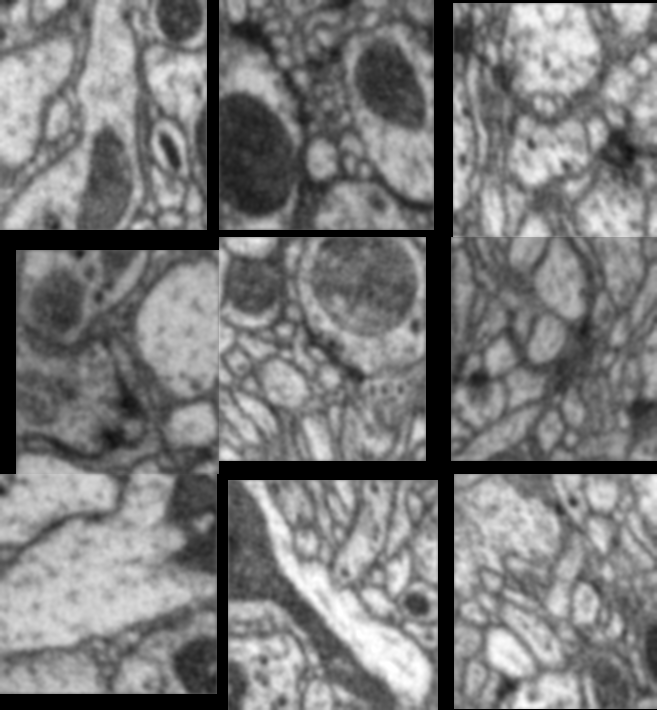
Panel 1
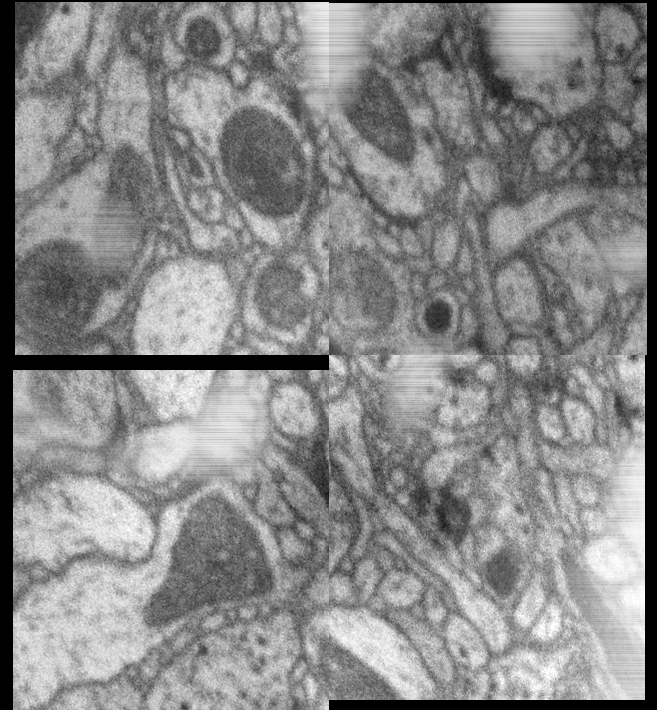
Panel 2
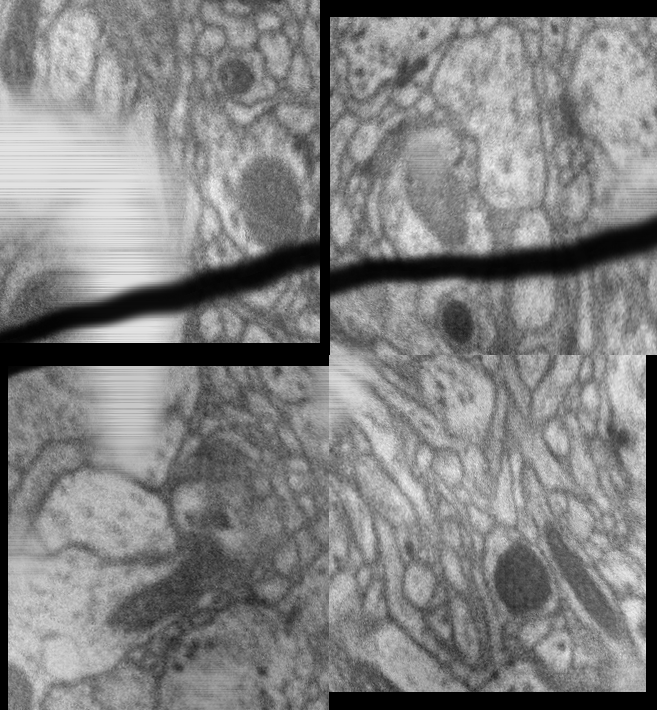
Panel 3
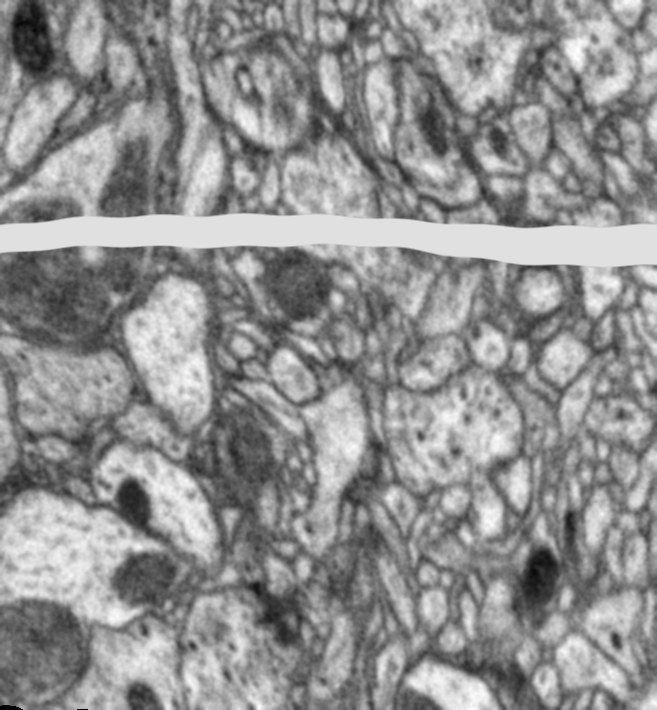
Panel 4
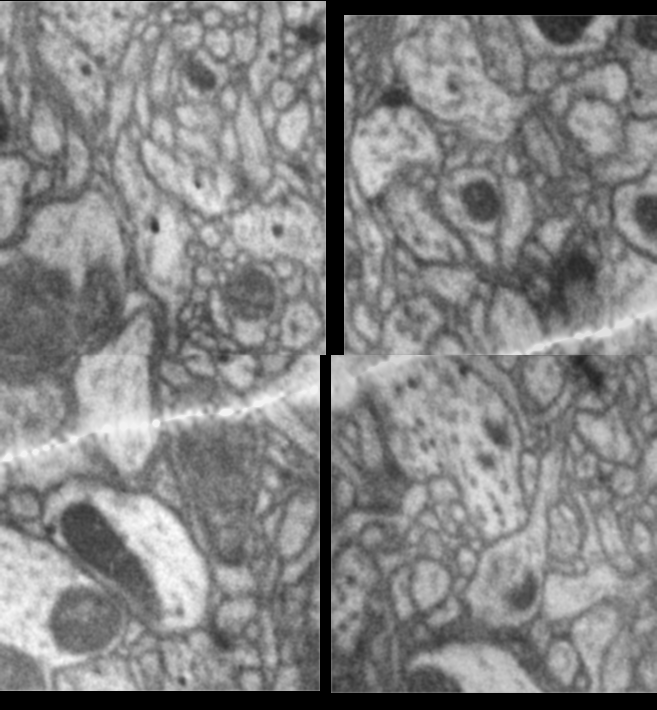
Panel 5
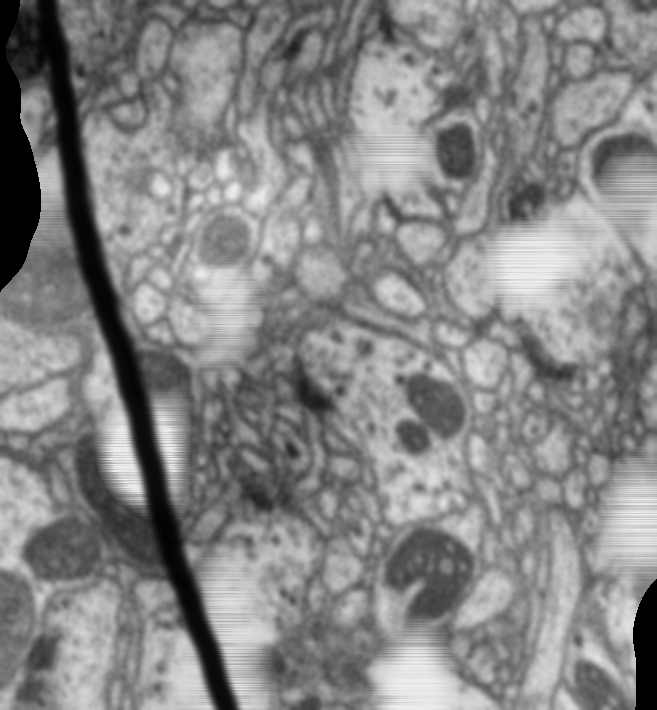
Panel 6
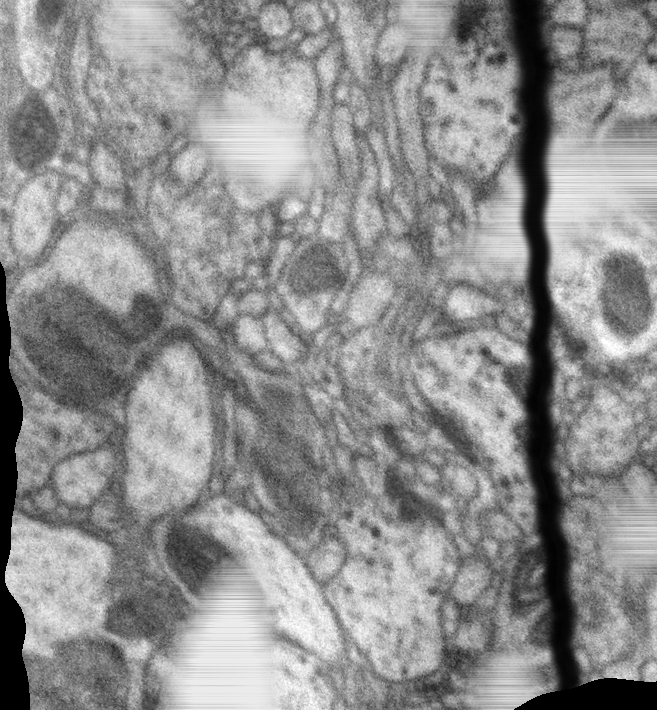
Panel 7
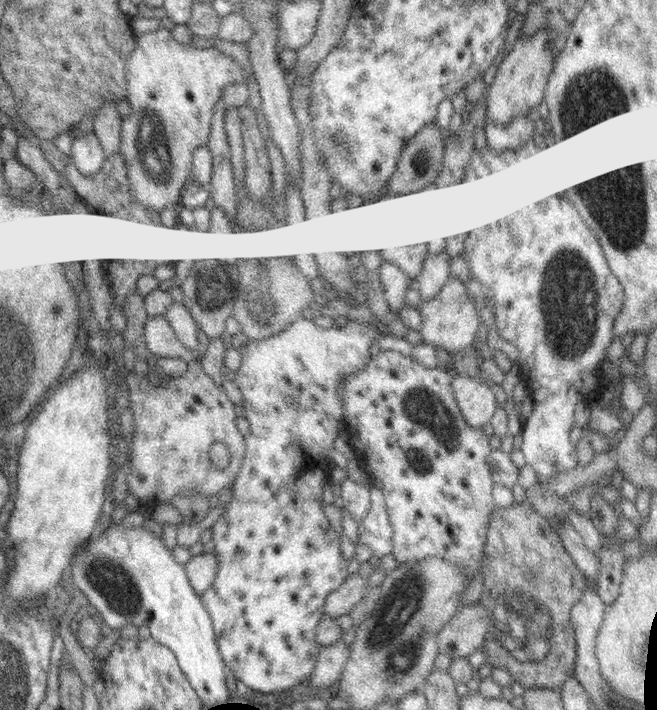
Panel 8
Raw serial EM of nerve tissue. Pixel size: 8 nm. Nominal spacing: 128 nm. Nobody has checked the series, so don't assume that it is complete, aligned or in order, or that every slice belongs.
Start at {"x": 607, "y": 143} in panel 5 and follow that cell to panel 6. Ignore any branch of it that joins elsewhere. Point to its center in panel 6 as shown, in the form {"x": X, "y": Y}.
{"x": 578, "y": 58}

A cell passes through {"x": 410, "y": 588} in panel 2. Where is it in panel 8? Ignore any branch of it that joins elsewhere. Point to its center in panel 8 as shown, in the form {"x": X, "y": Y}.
{"x": 338, "y": 602}

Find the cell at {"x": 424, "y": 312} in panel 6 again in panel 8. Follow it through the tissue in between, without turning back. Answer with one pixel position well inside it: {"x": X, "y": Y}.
{"x": 273, "y": 571}

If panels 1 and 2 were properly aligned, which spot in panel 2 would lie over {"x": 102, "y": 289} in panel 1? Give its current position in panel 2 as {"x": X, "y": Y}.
{"x": 106, "y": 269}

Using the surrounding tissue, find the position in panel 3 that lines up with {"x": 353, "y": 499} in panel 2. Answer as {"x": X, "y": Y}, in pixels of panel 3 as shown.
{"x": 386, "y": 474}

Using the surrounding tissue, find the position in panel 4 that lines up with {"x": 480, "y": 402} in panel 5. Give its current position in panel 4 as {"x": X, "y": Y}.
{"x": 484, "y": 410}

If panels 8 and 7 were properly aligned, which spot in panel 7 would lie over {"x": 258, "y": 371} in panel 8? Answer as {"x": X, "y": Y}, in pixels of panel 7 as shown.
{"x": 348, "y": 366}

